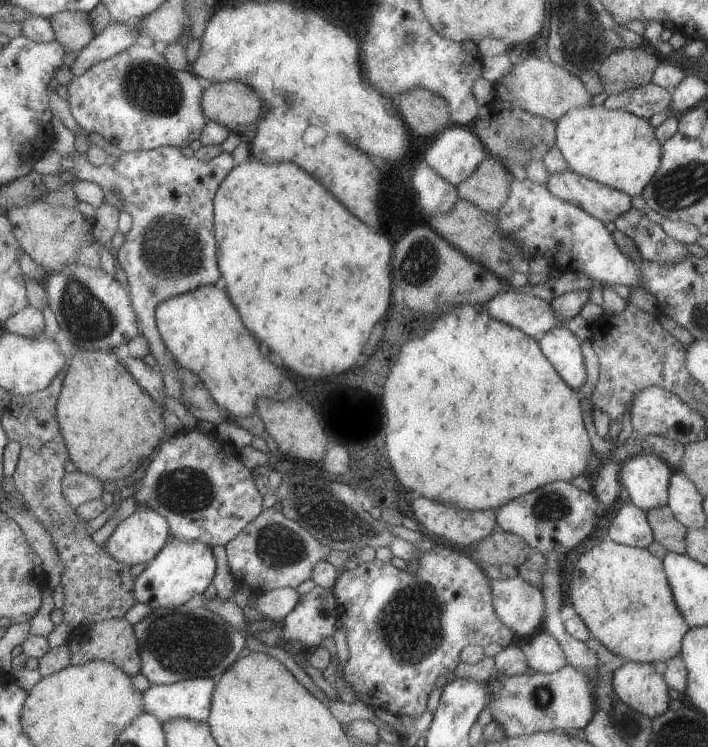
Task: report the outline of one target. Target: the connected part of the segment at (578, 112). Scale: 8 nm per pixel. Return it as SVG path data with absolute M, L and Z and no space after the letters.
M604 105L575 108L557 120L556 133L556 146L564 155L571 171L625 192L631 197L642 194L644 187L652 180L661 163L662 145L656 138L654 126L649 119L631 112L610 110Z

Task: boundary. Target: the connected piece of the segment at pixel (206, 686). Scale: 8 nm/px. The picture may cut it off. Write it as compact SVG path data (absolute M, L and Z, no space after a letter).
M211 678L186 679L169 685L151 685L142 693L143 711L153 714L161 723L170 719L187 718L206 721L211 713L212 695L217 681Z

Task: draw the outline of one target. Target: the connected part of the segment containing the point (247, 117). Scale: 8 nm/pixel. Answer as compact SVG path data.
M236 81L207 84L201 96L203 113L232 130L242 130L256 123L262 114L259 94Z

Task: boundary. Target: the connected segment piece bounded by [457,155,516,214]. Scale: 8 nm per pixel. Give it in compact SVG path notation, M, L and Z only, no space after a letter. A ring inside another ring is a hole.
M488 155L488 157L475 168L475 171L457 186L459 198L471 202L474 206L481 208L487 213L498 214L502 205L506 204L511 182L515 178L502 160L498 157Z

